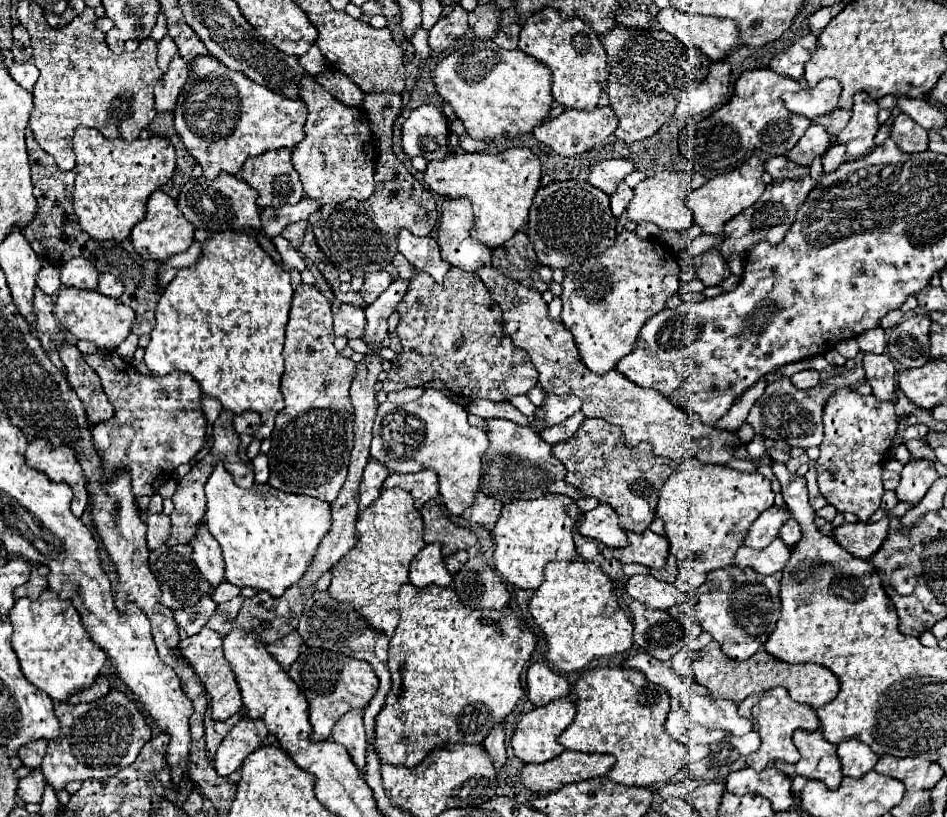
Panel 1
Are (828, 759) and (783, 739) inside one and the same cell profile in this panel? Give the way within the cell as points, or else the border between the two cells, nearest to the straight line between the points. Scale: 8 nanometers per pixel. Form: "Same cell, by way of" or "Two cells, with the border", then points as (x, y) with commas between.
Two cells, with the border (775, 763), (785, 762), (793, 764), (799, 761), (800, 753), (793, 741), (793, 733), (799, 729), (813, 732), (820, 728)

